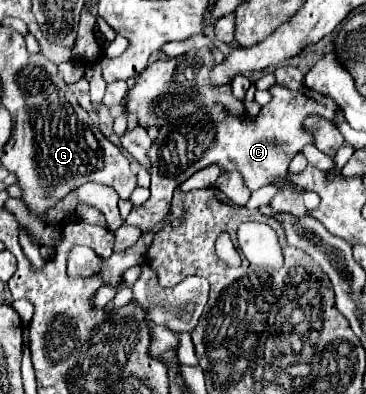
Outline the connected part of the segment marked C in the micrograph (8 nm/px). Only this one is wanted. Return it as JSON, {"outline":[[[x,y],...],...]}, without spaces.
{"outline":[[[274,86],[270,92],[274,100],[262,106],[260,114],[252,116],[250,122],[232,122],[232,116],[228,116],[224,108],[212,104],[212,108],[200,108],[200,112],[192,112],[192,116],[186,116],[176,124],[164,126],[148,150],[152,164],[152,194],[144,206],[132,208],[126,222],[142,228],[142,232],[148,232],[170,210],[170,200],[176,186],[208,166],[220,166],[222,172],[240,172],[250,190],[258,190],[272,180],[284,180],[284,164],[290,164],[290,160],[306,145],[314,144],[312,132],[304,130],[306,116],[316,114],[336,126],[334,116],[338,112],[338,104],[310,88],[290,90],[284,86]]]}

